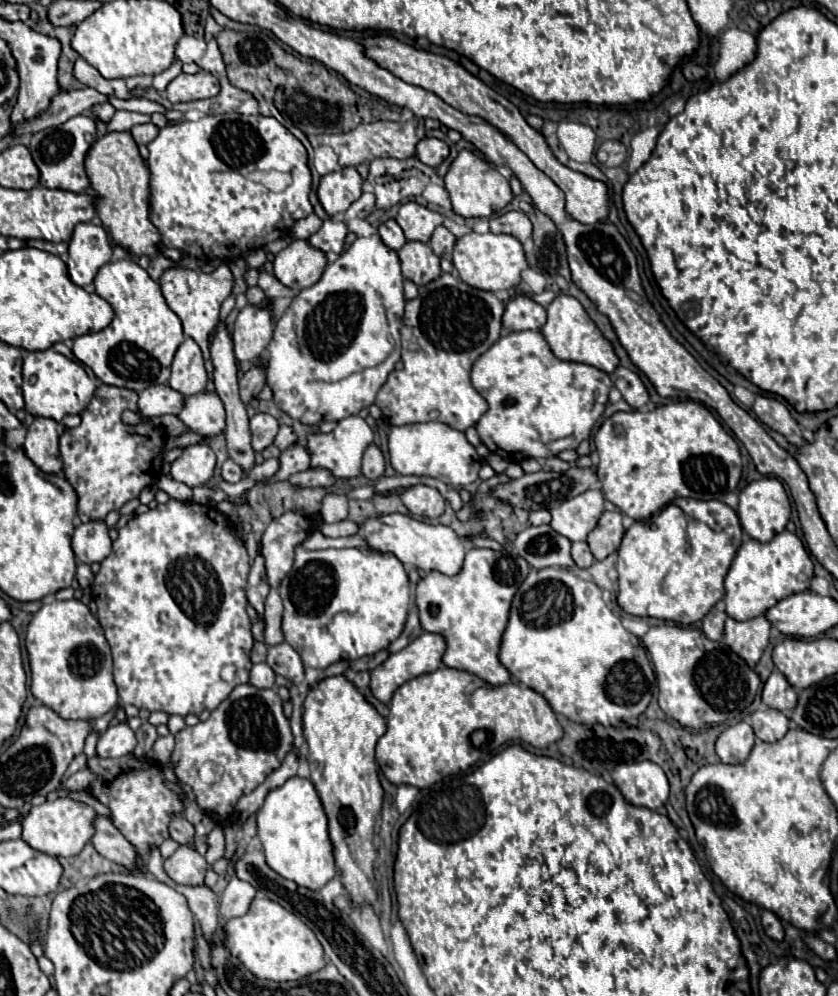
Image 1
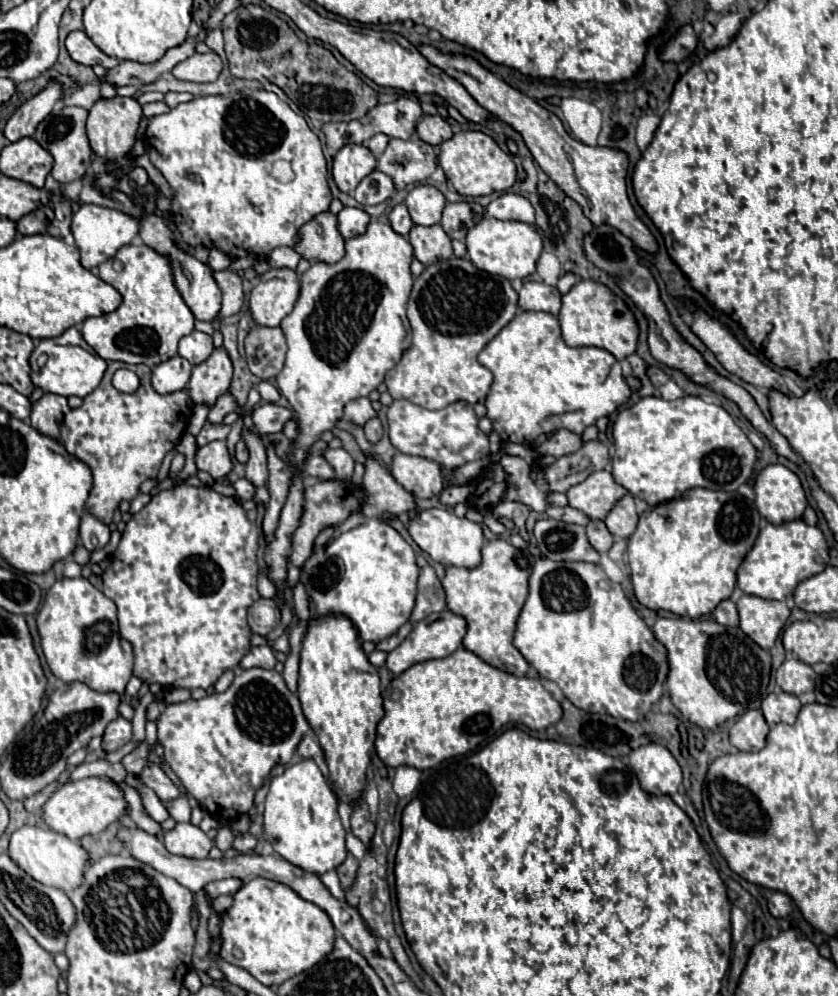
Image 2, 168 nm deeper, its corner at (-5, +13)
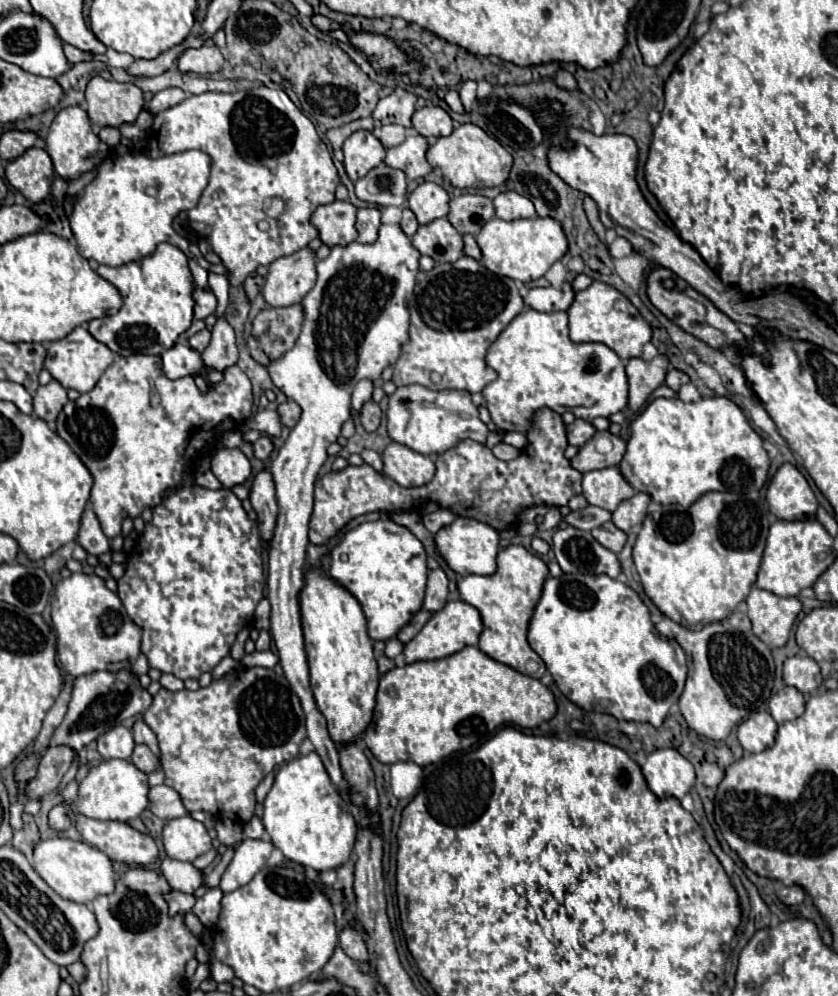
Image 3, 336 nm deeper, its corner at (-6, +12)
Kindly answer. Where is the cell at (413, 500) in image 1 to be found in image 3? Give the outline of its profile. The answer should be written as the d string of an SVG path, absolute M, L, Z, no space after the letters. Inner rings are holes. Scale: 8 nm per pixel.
M391 441L383 457L383 473L403 487L421 487L429 483L435 475L433 457L411 451L409 447Z

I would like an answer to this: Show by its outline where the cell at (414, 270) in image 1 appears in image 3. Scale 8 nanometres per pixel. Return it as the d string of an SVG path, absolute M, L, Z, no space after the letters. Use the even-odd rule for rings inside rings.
M445 217L421 225L413 235L413 245L421 255L429 255L437 263L451 263L463 255L463 237Z

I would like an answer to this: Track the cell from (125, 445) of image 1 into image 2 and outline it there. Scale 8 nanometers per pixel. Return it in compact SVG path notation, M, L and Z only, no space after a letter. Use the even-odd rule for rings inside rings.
M108 362L108 370L98 388L84 398L80 408L70 410L60 426L62 444L68 454L82 458L82 462L92 470L94 482L86 500L86 510L106 524L112 522L112 514L122 500L132 500L138 494L140 484L158 474L166 452L172 450L184 434L188 416L182 414L192 406L186 390L166 396L156 394L150 386L150 368L144 364L130 366L130 370L140 378L136 394L118 392L112 386L112 376L122 366L126 364Z

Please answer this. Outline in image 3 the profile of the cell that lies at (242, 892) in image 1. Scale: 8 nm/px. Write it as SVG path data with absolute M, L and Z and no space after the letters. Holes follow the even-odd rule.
M219 887L215 889L209 889L199 901L197 905L193 907L193 913L199 917L199 921L205 925L205 927L211 927L217 923L217 917L219 917L219 911L221 911L221 897L223 897L223 891Z

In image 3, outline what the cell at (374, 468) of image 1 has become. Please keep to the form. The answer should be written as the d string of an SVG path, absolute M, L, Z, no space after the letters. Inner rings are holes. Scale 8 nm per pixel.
M371 399L367 403L363 403L363 407L359 409L359 419L363 423L363 427L367 431L375 431L379 427L379 421L381 421L381 409L379 405Z

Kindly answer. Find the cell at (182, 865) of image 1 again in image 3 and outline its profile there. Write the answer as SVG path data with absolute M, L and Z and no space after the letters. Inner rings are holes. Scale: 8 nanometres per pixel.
M183 815L165 823L163 847L171 859L193 861L211 849L211 837L201 821Z

